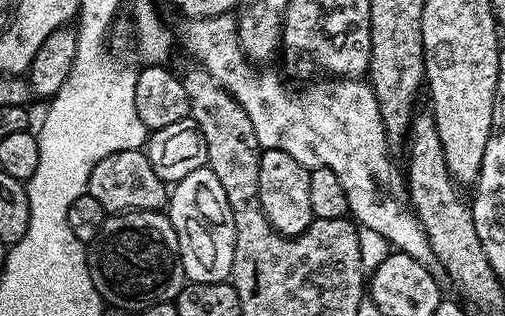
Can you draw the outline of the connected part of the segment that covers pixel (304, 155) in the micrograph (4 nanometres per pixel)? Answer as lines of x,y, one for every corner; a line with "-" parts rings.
226,16
188,20
183,29
183,45
188,55
195,57
191,59
207,69
245,107
260,150
285,151
306,169
333,171
341,179
341,187
345,187
348,214
366,232
368,229
384,237
398,252
434,270
433,247
429,247
415,210
409,207
404,174
387,154
385,127
370,84
363,79
315,79
304,93
290,93
286,83
267,69
271,67
256,67
238,56
227,57
227,20

